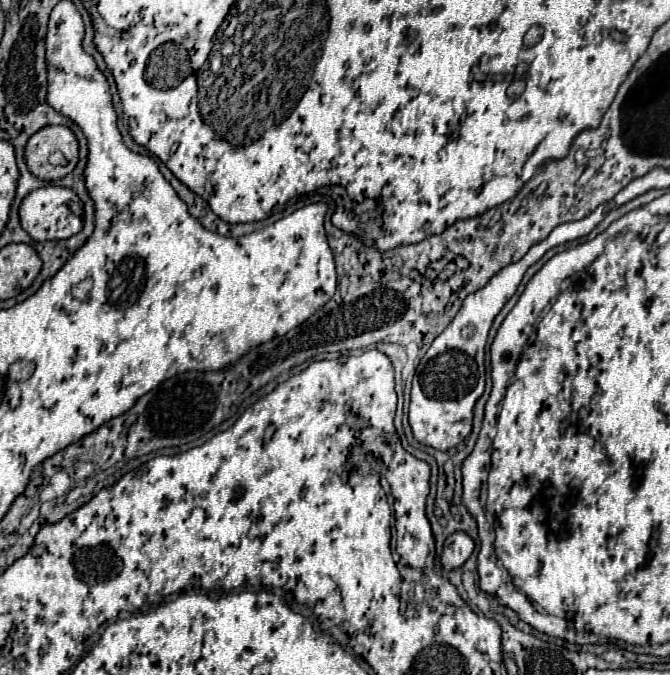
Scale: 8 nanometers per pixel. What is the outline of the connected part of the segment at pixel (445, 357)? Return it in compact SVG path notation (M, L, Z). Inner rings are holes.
M599 206L583 220L565 222L557 226L543 242L531 246L531 250L519 262L501 268L481 290L465 298L453 322L433 340L433 344L423 354L417 366L409 404L409 424L417 442L437 450L449 450L469 436L473 420L473 404L483 394L485 388L485 342L495 316L505 306L505 302L517 292L521 278L531 264L535 264L549 248L587 236L601 220L603 210Z

